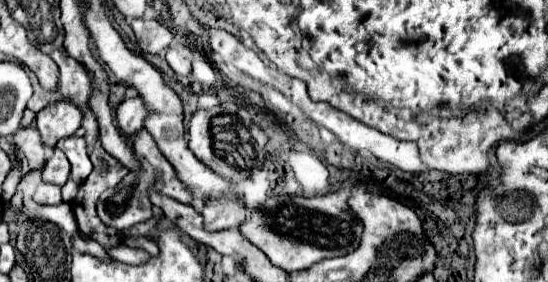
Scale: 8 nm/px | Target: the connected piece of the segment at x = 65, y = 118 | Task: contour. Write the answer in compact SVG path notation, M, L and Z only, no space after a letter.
M57 102L45 106L35 118L37 130L41 134L41 142L45 146L55 148L61 138L69 138L81 126L81 112L75 104Z

